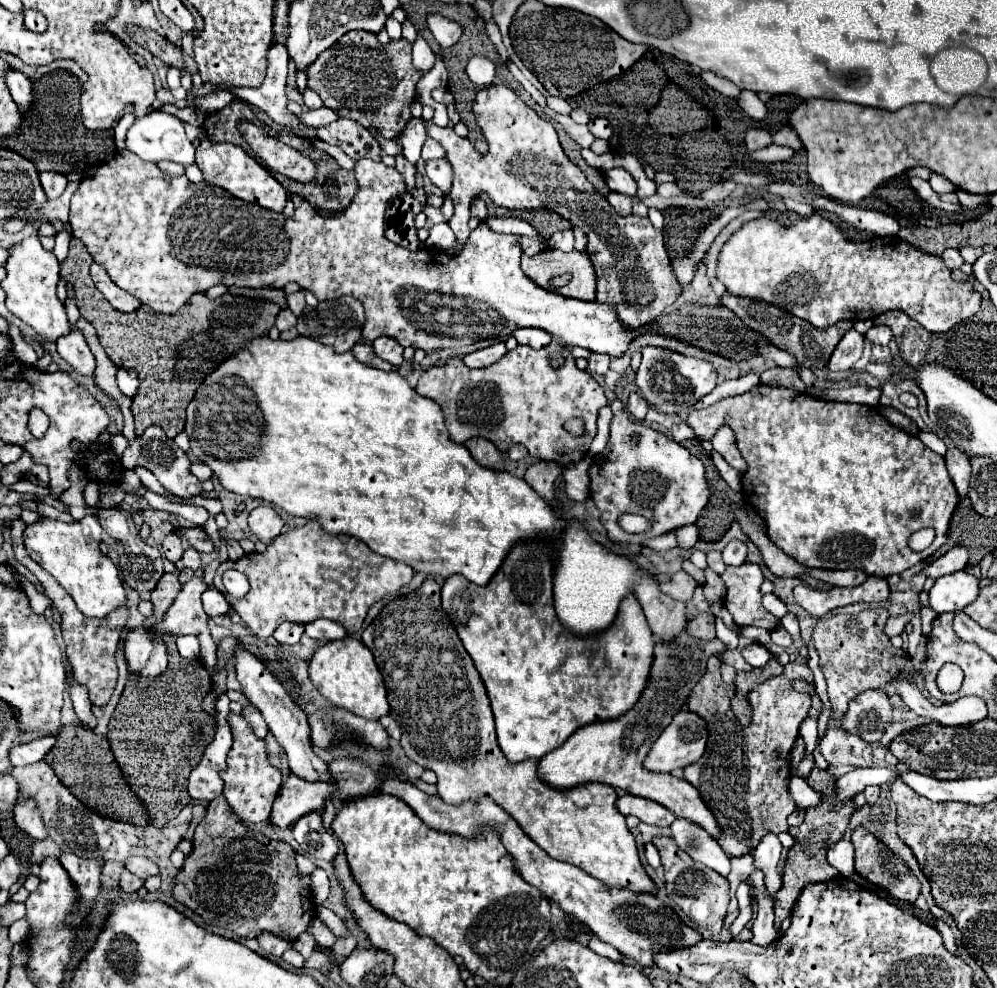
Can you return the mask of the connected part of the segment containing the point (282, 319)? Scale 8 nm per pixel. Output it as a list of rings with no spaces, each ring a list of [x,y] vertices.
[[[281,310],[279,312],[279,316],[277,316],[277,328],[279,328],[279,332],[283,332],[283,330],[289,330],[289,328],[293,328],[297,324],[297,316],[293,316],[293,312],[291,310]]]

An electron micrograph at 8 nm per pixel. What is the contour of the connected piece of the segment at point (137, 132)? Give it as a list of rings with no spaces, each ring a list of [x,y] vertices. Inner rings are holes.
[[[149,112],[143,118],[137,118],[137,122],[129,128],[127,132],[127,150],[137,154],[141,160],[147,162],[161,162],[161,160],[171,160],[183,166],[189,166],[195,162],[195,148],[185,136],[185,122],[167,112]]]

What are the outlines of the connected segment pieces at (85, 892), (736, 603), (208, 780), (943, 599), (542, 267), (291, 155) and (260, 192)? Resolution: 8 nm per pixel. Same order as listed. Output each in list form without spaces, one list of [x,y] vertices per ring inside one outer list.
[[[71,852],[61,854],[59,862],[63,864],[63,868],[69,872],[71,880],[75,880],[77,888],[79,888],[79,896],[83,900],[83,908],[81,912],[85,912],[85,908],[93,906],[93,900],[101,888],[99,876],[101,876],[101,868],[103,868],[103,858],[79,858],[73,856]]]
[[[743,562],[741,566],[727,566],[721,574],[727,586],[725,608],[731,612],[739,626],[761,626],[769,632],[781,626],[781,620],[767,612],[761,604],[763,570],[755,562]]]
[[[221,694],[217,700],[217,714],[215,714],[215,736],[211,744],[205,748],[205,754],[199,766],[189,776],[189,796],[199,802],[211,802],[213,798],[221,796],[223,780],[221,772],[227,768],[227,752],[233,744],[231,726],[227,722],[229,716],[229,698]]]
[[[953,572],[935,580],[929,592],[929,604],[937,614],[961,612],[979,596],[979,578],[969,572]]]
[[[547,248],[535,256],[521,256],[521,270],[527,278],[531,278],[537,286],[545,290],[553,290],[549,286],[549,280],[559,274],[571,274],[569,292],[561,292],[567,298],[581,298],[581,300],[593,300],[595,298],[595,270],[591,260],[587,258],[587,252],[561,252]]]
[[[241,120],[237,124],[241,136],[247,140],[247,144],[255,150],[255,154],[271,168],[273,172],[279,172],[291,180],[297,182],[311,182],[317,174],[315,162],[305,156],[303,152],[291,148],[289,144],[281,142],[277,136],[271,136],[261,128],[259,124],[251,120]]]
[[[205,138],[197,146],[197,166],[199,166],[205,182],[215,184],[215,186],[231,192],[233,196],[259,204],[263,208],[281,212],[289,198],[289,192],[271,176],[271,172],[267,168],[263,168],[257,160],[253,160],[241,146],[227,144],[227,142],[211,142]]]

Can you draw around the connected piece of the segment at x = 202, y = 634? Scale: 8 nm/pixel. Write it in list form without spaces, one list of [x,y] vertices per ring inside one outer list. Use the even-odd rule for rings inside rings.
[[[193,578],[183,584],[181,592],[173,600],[171,608],[159,618],[151,628],[149,636],[163,638],[163,636],[183,636],[193,634],[199,638],[200,660],[205,664],[207,672],[213,674],[215,666],[215,642],[211,640],[209,626],[207,626],[207,614],[201,606],[201,594],[205,592],[207,584],[199,578]]]

